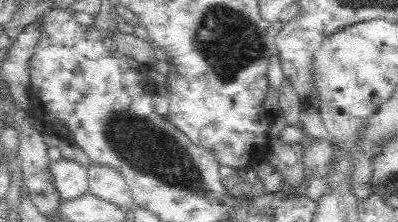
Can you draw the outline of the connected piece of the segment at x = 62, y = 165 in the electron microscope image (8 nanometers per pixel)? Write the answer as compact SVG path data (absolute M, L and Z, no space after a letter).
M74 158L60 159L50 165L58 192L62 198L76 200L90 192L87 168L74 161Z

